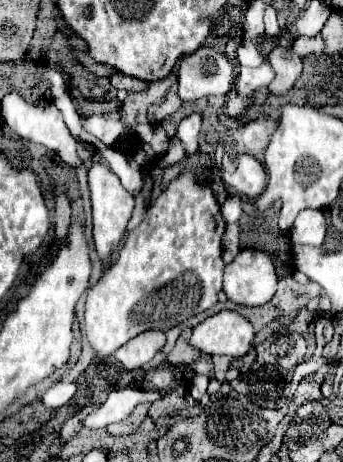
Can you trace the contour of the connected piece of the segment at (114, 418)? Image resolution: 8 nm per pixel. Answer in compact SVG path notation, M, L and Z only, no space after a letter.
M117 388L113 390L105 404L91 412L87 418L85 418L85 426L91 428L91 430L99 430L99 428L107 428L109 424L113 422L123 422L129 418L129 414L133 412L133 408L137 404L143 404L143 402L149 402L147 400L147 392L145 390L137 390L137 388Z

